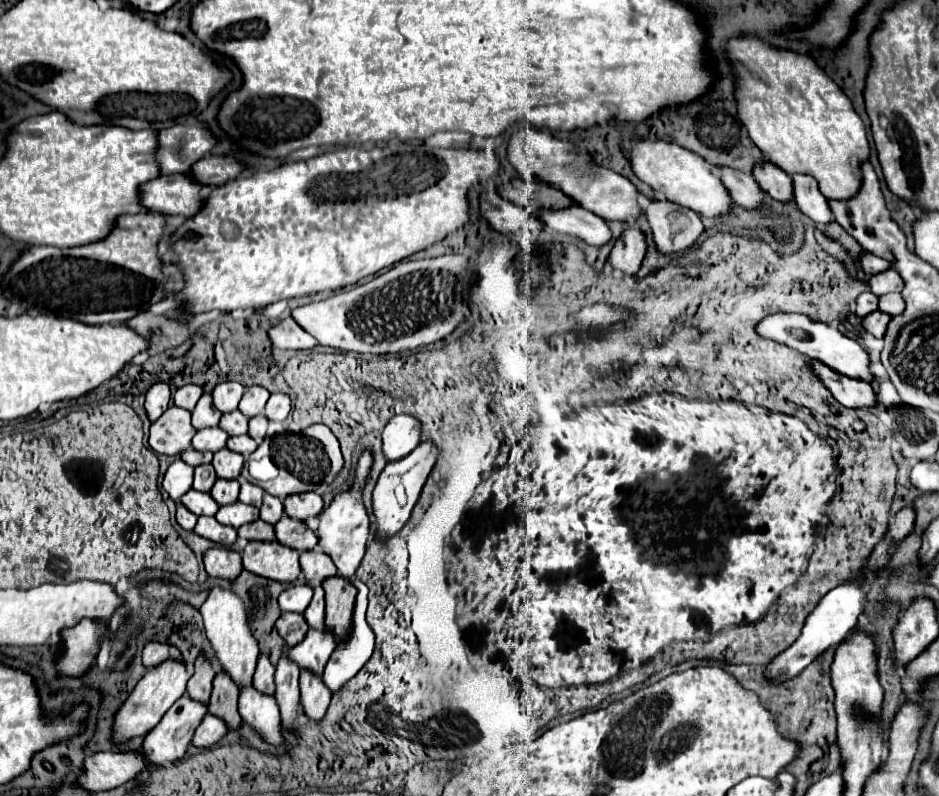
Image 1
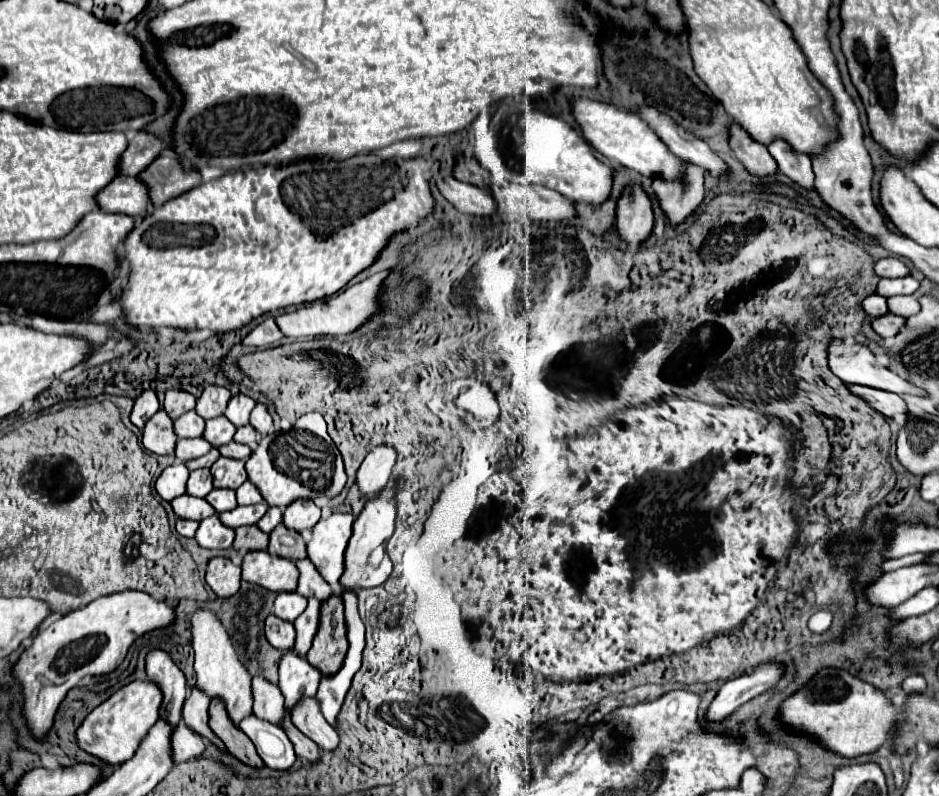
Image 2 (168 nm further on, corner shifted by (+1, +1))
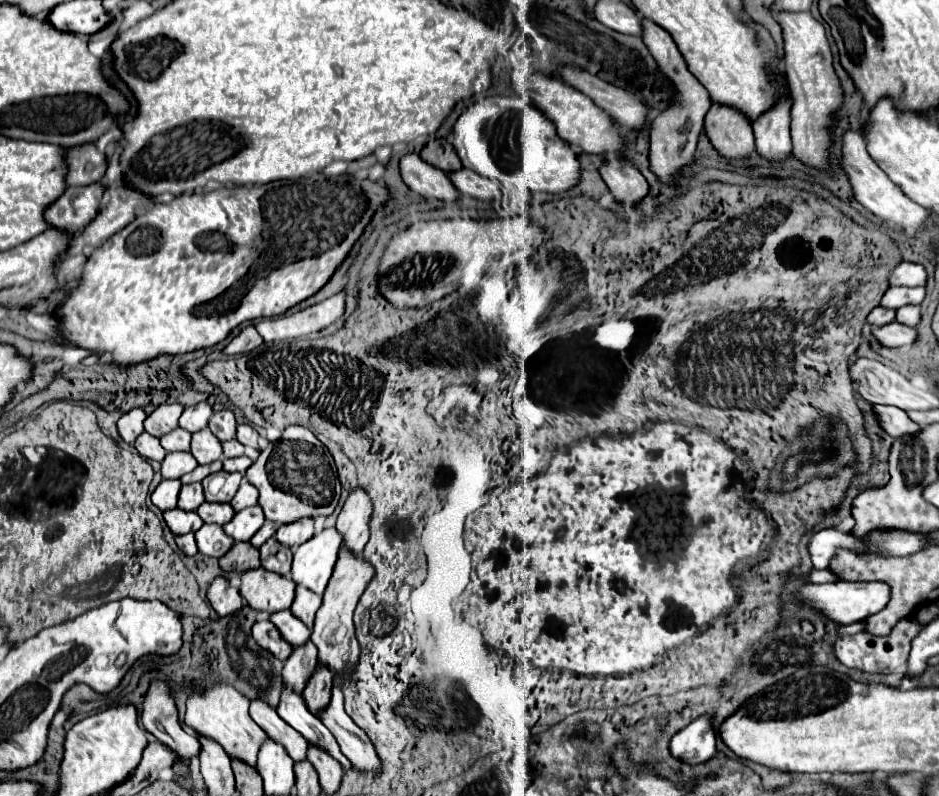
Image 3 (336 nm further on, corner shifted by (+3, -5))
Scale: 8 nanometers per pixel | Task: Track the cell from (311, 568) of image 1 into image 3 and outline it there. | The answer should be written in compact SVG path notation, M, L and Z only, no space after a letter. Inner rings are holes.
M297 588L295 590L295 600L291 604L291 612L307 628L313 628L313 618L315 618L315 612L317 612L319 604L321 604L321 596L315 596L313 592L307 592L307 588Z

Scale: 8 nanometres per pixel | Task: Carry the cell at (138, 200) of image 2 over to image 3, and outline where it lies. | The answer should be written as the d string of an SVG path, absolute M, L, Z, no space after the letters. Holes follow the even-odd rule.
M89 184L67 188L53 204L43 212L47 224L61 232L79 232L83 226L91 222L99 208L99 200L103 196L103 186Z

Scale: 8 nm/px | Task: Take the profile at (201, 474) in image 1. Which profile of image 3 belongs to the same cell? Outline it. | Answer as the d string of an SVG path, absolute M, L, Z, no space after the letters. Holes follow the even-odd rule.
M195 482L195 484L187 484L187 486L181 488L179 504L177 504L177 506L179 506L181 510L193 512L193 510L197 510L203 502L205 502L205 498L203 498L203 488L201 488L199 482Z

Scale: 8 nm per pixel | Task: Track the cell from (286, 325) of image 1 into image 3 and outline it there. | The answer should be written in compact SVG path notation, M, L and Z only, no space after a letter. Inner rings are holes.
M245 326L227 346L225 346L225 354L245 354L251 352L253 348L257 348L259 344L263 344L263 338L255 332L253 326Z

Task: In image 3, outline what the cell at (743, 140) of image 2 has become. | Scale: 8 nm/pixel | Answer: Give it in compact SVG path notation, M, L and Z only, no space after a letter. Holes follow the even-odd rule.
M713 102L703 122L711 144L725 158L743 158L755 150L751 120L737 108Z

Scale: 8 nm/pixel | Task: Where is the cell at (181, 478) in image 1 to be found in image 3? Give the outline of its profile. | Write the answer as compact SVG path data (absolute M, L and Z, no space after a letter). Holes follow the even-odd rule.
M163 480L155 492L151 494L151 502L161 510L173 510L177 508L177 496L181 490L181 482L179 480Z

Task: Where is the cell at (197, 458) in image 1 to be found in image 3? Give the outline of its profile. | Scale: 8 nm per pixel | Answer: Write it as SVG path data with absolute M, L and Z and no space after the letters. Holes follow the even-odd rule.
M217 460L217 462L213 462L213 464L207 464L207 466L197 466L193 472L181 476L179 480L181 480L183 484L201 482L205 476L209 476L209 474L213 474L213 472L219 472L219 470L221 470L221 460Z

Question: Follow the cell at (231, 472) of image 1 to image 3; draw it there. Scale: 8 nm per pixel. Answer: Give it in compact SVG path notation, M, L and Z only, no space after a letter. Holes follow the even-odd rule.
M225 470L207 476L201 484L203 484L203 492L205 492L205 500L207 502L229 502L241 482L241 474L227 474Z

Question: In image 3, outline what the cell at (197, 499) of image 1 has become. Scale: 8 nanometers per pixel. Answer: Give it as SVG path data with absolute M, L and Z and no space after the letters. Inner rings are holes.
M173 508L173 510L167 510L163 514L169 530L175 534L175 536L181 536L181 534L187 534L187 532L197 532L203 524L203 520L199 520L199 514L197 512L183 512L179 508Z

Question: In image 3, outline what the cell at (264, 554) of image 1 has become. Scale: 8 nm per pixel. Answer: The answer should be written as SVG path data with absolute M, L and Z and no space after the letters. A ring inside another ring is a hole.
M263 568L247 570L241 574L241 596L253 610L273 614L291 606L295 596L295 584Z

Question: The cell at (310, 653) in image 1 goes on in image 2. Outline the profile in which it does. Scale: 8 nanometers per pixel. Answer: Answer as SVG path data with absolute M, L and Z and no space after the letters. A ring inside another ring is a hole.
M295 650L285 652L279 662L279 688L285 696L285 706L291 710L297 698L315 696L321 680L321 672L311 666L305 656L299 656Z

